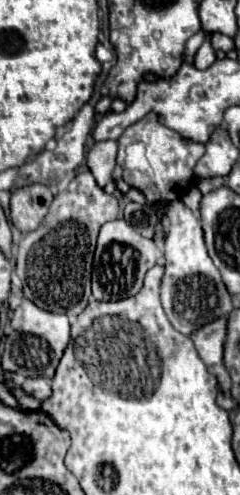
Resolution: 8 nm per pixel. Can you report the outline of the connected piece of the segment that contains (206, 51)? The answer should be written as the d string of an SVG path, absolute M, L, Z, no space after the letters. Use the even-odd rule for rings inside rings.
M205 40L205 42L203 42L203 46L199 48L197 56L195 56L193 66L195 66L195 68L199 68L199 70L205 70L205 68L209 68L209 66L211 66L215 60L217 60L215 50L213 50L211 42L209 42L209 40Z

